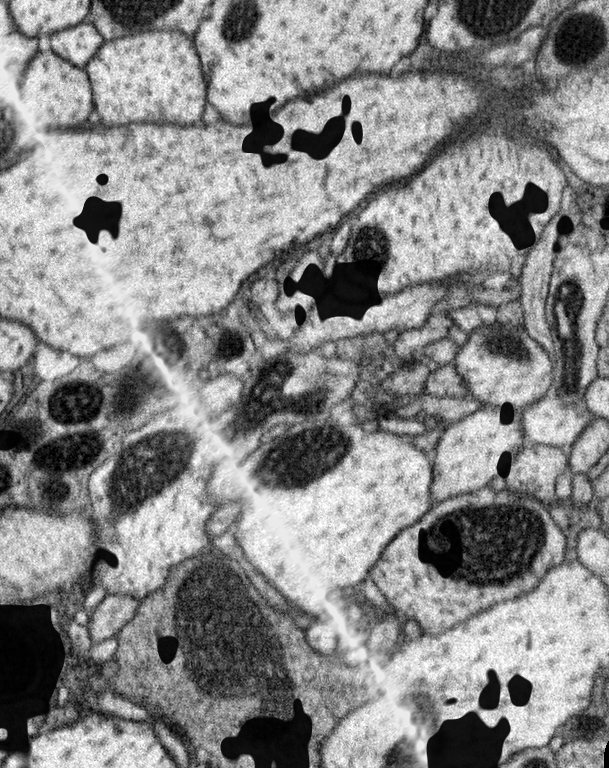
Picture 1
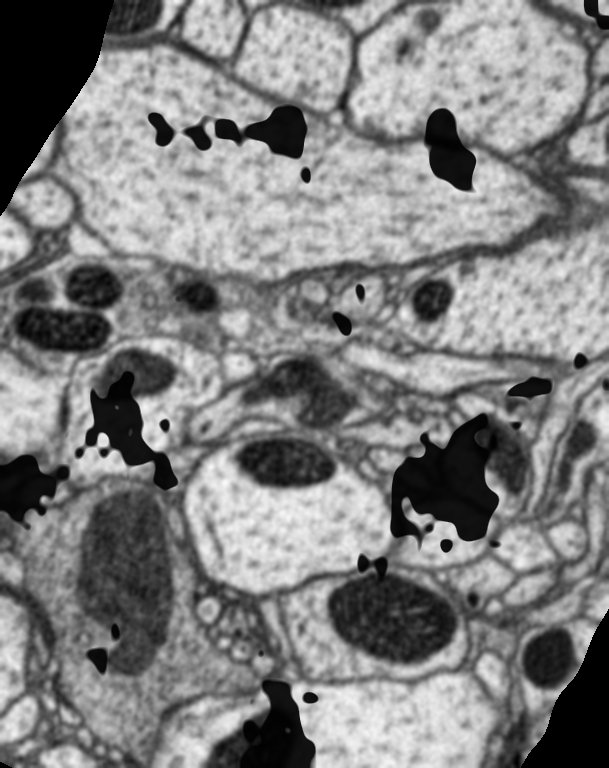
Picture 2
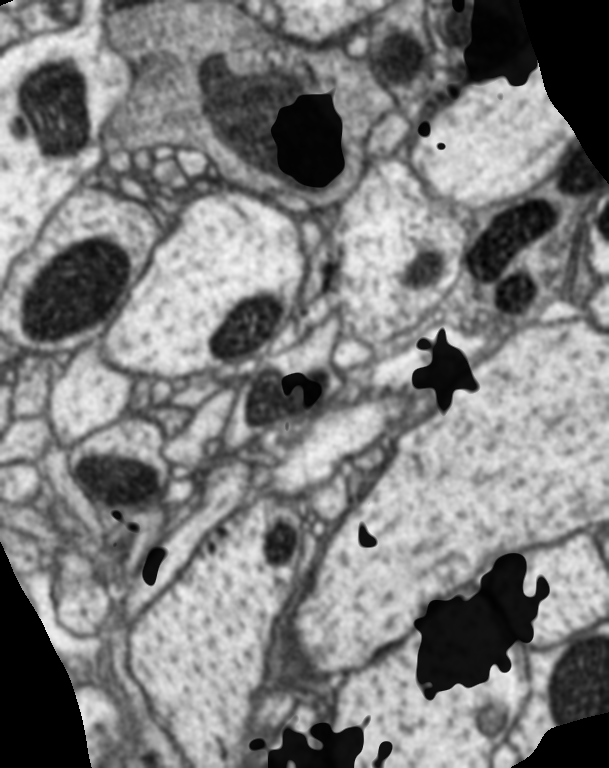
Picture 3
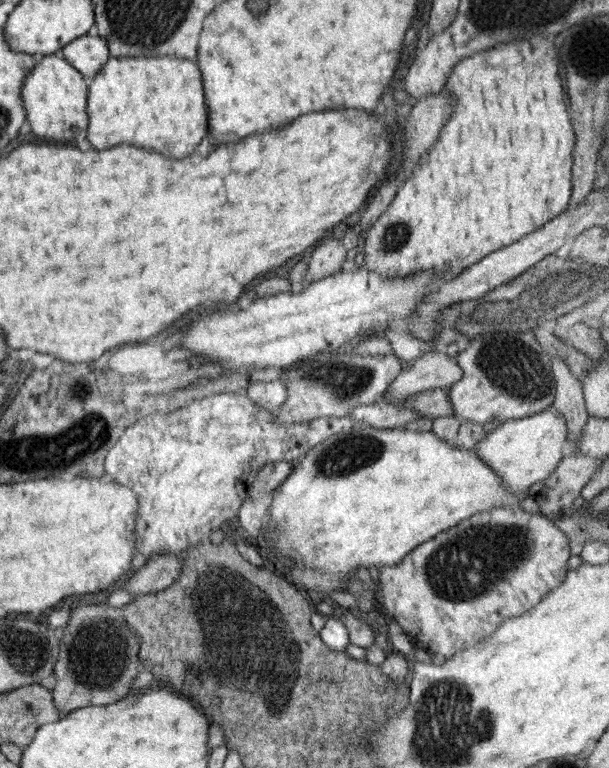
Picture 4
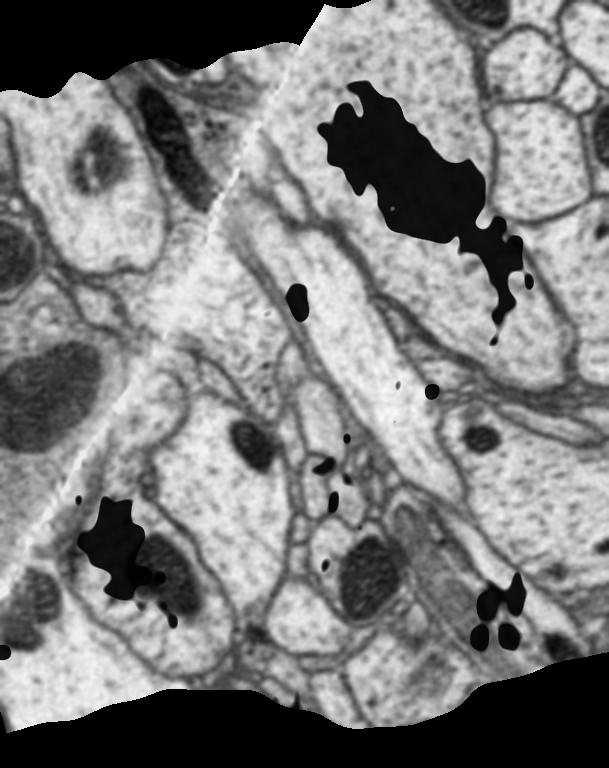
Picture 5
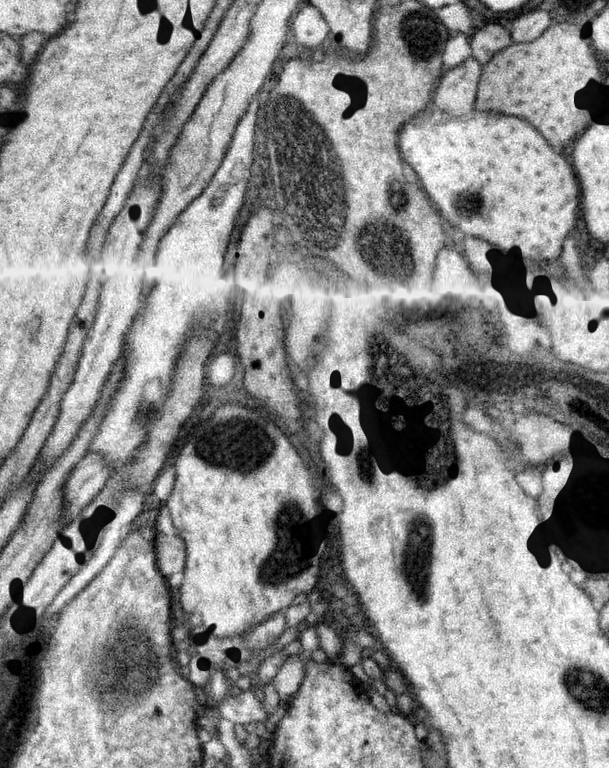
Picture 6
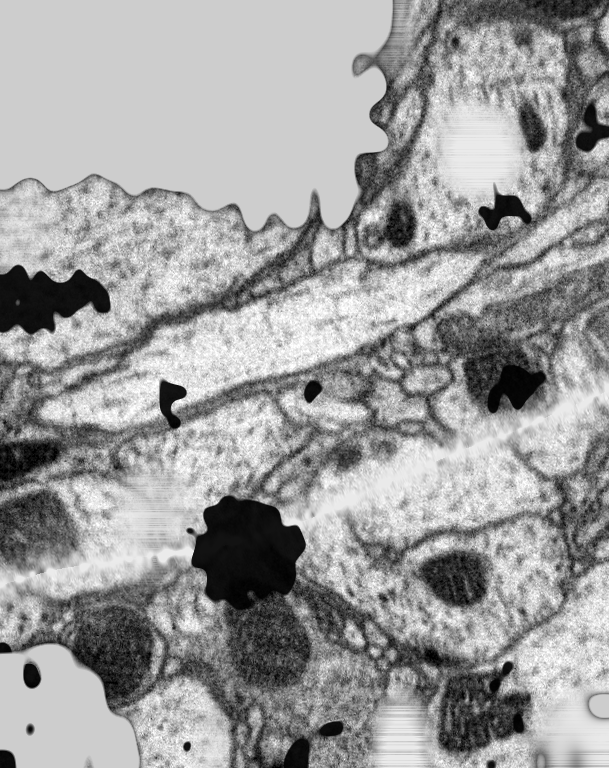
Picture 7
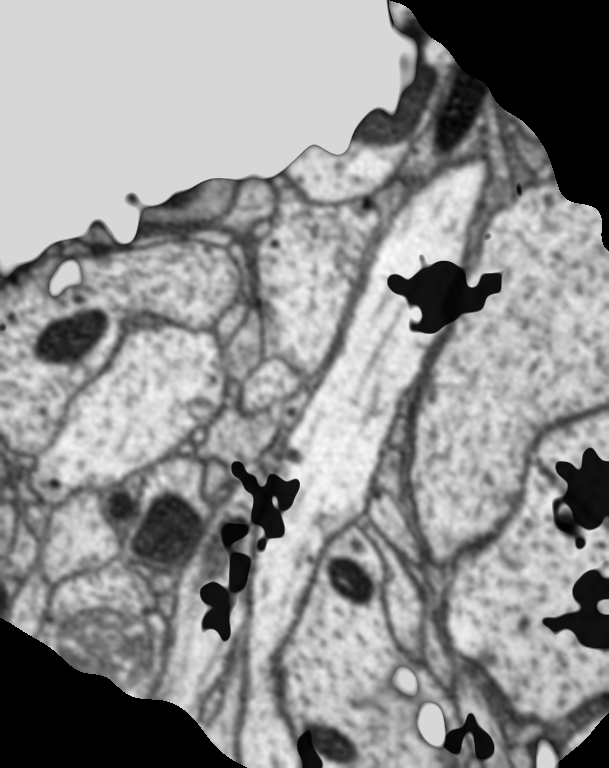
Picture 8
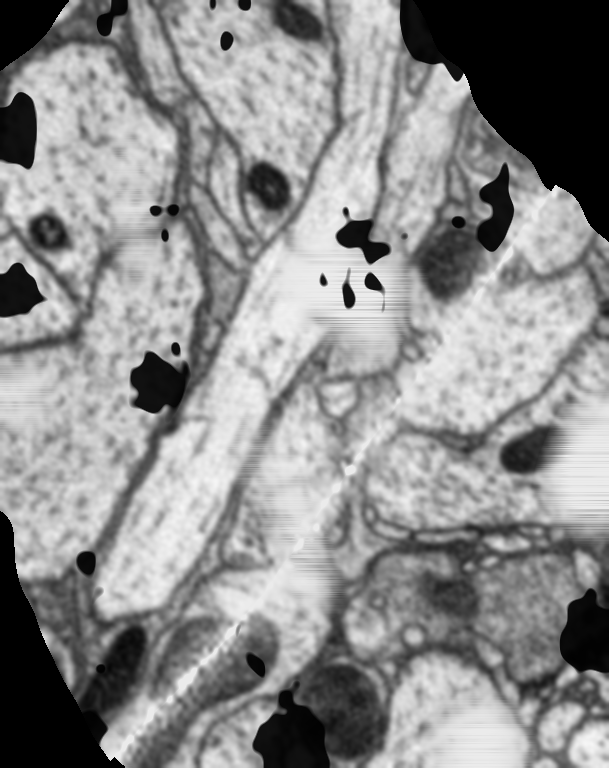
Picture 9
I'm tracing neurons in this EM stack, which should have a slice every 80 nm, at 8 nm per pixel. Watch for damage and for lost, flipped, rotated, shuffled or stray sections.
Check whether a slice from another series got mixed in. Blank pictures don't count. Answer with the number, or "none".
6

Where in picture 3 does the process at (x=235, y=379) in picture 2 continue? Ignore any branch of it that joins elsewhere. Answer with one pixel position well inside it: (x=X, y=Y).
(x=348, y=354)

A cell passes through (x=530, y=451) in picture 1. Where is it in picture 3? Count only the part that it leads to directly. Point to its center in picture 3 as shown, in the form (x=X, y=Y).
(x=35, y=376)

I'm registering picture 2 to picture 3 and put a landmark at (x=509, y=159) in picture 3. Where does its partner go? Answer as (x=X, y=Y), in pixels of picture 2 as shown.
(x=0, y=381)

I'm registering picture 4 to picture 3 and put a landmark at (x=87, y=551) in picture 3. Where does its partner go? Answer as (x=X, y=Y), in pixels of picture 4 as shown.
(x=568, y=309)

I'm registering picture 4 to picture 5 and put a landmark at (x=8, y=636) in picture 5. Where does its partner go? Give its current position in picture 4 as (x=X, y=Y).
(x=486, y=735)

